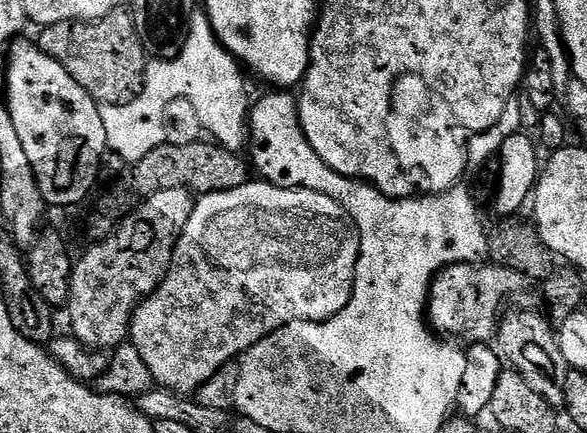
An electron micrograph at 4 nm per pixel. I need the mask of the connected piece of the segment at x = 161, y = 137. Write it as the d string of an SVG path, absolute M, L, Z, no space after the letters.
M194 25L190 29L190 37L185 40L184 49L175 59L159 60L150 59L145 70L145 80L143 90L138 97L132 102L116 106L107 106L102 109L104 118L104 128L110 132L119 130L119 146L121 148L121 156L127 161L128 165L135 165L151 150L159 147L168 141L169 123L168 108L173 102L179 98L185 98L192 102L199 114L199 120L202 122L204 131L212 139L215 139L222 147L230 152L242 151L242 147L247 144L249 138L249 130L247 121L249 118L249 106L245 104L245 88L243 86L243 76L239 72L241 66L234 59L225 47L222 46L219 39L213 33L213 29L208 26L199 27Z

